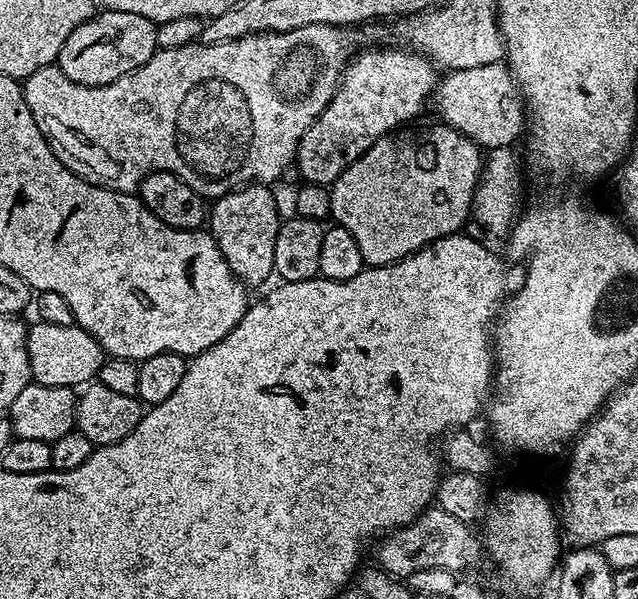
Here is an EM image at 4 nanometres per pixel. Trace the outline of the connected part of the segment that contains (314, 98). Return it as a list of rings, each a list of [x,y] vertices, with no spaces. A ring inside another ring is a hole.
[[[330,23],[306,25],[302,29],[289,31],[267,31],[257,35],[247,35],[242,39],[235,39],[229,43],[201,43],[199,41],[179,47],[178,49],[157,49],[138,69],[134,69],[126,77],[118,77],[118,81],[110,81],[110,85],[101,87],[87,87],[78,85],[62,73],[59,66],[43,67],[38,69],[29,79],[23,80],[24,100],[38,125],[38,129],[52,144],[52,151],[60,156],[66,166],[72,168],[75,175],[105,187],[108,191],[122,191],[132,193],[139,188],[141,181],[152,171],[169,171],[178,176],[190,189],[194,189],[205,200],[215,201],[220,196],[245,185],[272,185],[275,179],[287,167],[293,166],[296,158],[296,147],[300,138],[310,129],[310,125],[326,109],[326,105],[336,96],[336,89],[340,85],[340,76],[350,58],[348,39],[343,35],[339,26]]]

